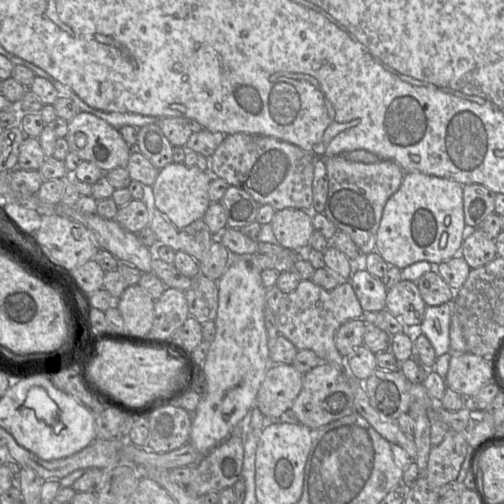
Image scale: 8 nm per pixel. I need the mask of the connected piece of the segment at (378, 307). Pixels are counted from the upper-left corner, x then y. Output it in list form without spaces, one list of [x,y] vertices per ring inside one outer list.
[[[357,271],[349,281],[365,312],[382,311],[385,309],[388,290],[381,278],[371,275],[368,271]]]

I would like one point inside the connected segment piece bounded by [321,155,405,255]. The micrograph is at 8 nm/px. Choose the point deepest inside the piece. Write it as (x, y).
(357, 192)

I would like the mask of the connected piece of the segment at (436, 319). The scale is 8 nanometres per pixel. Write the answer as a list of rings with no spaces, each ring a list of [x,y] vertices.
[[[446,302],[438,306],[426,306],[420,330],[432,344],[437,357],[450,352],[451,316],[452,302]]]

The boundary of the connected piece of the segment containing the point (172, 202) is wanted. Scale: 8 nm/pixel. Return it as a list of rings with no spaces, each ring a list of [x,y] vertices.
[[[170,163],[159,170],[155,182],[150,186],[154,207],[174,226],[182,228],[203,218],[211,204],[208,186],[213,175],[184,163]]]

